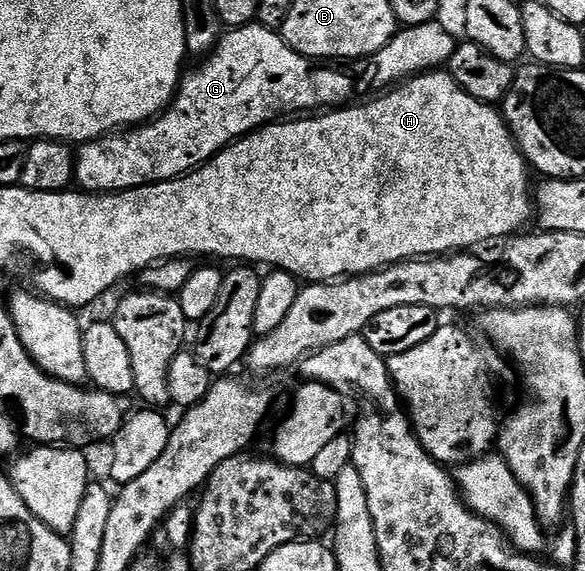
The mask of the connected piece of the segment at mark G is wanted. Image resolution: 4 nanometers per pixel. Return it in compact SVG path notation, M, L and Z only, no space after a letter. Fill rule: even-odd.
M258 22L224 31L211 55L200 64L203 65L192 72L190 69L179 81L175 99L166 112L159 113L154 120L78 145L74 183L82 191L92 194L124 192L146 184L160 184L163 180L176 180L179 176L194 172L241 136L276 123L280 118L311 114L316 110L334 110L346 105L355 92L354 82L345 73L338 72L335 69L338 67L315 66L319 68L311 72L312 61L308 57L290 48L278 31L264 28Z

